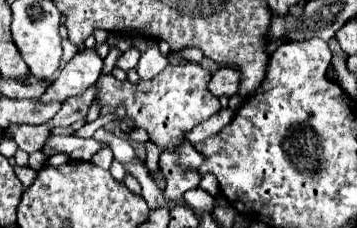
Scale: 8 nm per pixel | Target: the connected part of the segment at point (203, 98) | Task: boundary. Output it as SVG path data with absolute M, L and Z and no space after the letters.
M198 64L166 66L156 78L140 80L136 86L130 82L122 84L112 74L108 74L98 80L98 102L106 110L124 106L126 114L136 122L136 126L148 130L150 140L156 146L172 152L184 142L184 132L192 130L202 120L208 120L222 108L220 100L208 92L208 80L210 72L206 72Z

